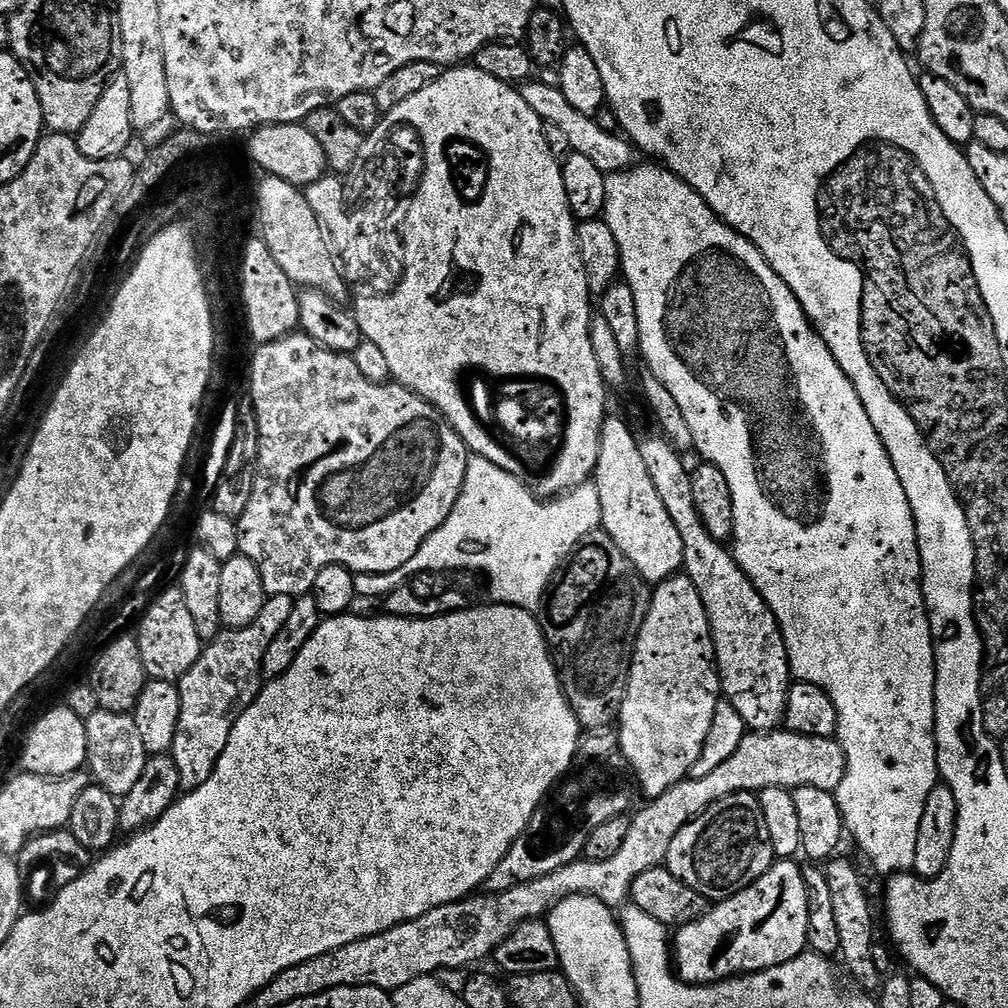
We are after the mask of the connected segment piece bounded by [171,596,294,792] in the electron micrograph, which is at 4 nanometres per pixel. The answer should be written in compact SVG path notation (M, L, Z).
M267 597L262 614L258 614L250 626L221 630L211 642L205 643L198 662L194 662L194 666L190 666L187 674L178 681L182 714L180 732L174 734L171 754L174 762L178 762L178 778L184 792L192 792L214 774L214 766L218 758L222 758L226 742L230 742L230 730L234 730L240 715L253 704L261 690L264 680L262 658L266 646L274 642L293 610L293 597Z

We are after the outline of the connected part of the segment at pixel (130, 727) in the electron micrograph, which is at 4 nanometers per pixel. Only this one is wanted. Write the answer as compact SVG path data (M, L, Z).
M99 708L97 712L90 714L90 718L84 722L84 725L86 726L86 754L88 755L86 768L91 779L115 798L122 798L126 794L130 794L130 789L138 783L138 778L149 757L146 746L142 746L142 738L138 731L135 715L111 713L110 710Z

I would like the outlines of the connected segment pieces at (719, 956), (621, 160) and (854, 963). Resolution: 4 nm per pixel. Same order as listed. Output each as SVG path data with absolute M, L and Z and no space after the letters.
M777 859L772 868L762 878L758 878L748 888L743 888L738 894L730 898L713 903L708 911L702 913L697 920L688 924L681 924L674 932L674 971L685 984L720 984L723 980L730 980L737 976L749 976L751 972L770 970L774 966L782 966L782 962L790 962L798 958L808 948L808 899L806 898L806 882L804 868L796 865L795 859Z
M533 78L519 89L519 93L522 98L526 98L526 106L530 106L530 110L534 110L540 120L563 130L573 152L590 158L590 162L594 162L598 170L602 170L605 174L626 172L637 163L638 152L631 140L610 130L602 130L595 116L587 116L570 106L569 99L566 98L561 88L544 86L540 80Z
M844 854L827 861L824 873L826 882L830 882L830 899L834 902L834 923L838 926L840 943L839 959L844 959L845 970L856 979L857 989L867 989L864 988L867 984L879 985L882 973L876 965L876 920L872 917L872 904L868 901L864 880Z

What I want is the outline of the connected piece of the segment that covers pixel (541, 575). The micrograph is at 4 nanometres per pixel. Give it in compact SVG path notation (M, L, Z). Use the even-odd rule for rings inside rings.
M469 455L466 466L466 482L462 482L462 494L458 494L458 502L454 502L454 510L450 510L450 518L422 542L418 554L406 562L406 566L398 566L393 572L360 574L356 579L356 595L377 596L383 598L394 591L400 584L409 583L421 574L453 574L452 572L481 572L488 579L488 592L498 604L509 604L515 608L539 609L544 600L544 591L552 575L560 569L564 559L586 538L586 534L597 531L601 527L602 502L598 498L595 483L589 482L578 486L573 492L563 496L541 499L532 493L521 480L514 478L502 466L494 466L490 458Z

